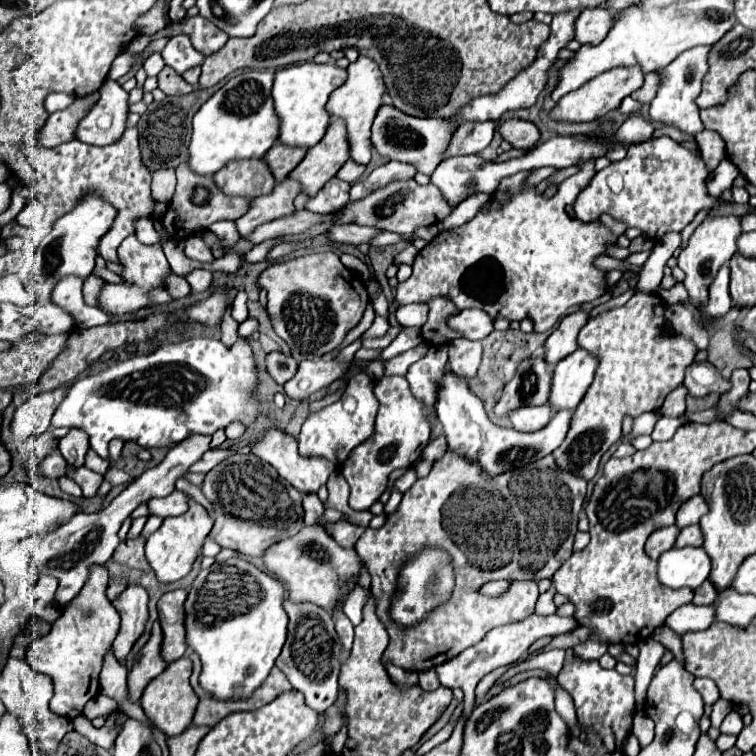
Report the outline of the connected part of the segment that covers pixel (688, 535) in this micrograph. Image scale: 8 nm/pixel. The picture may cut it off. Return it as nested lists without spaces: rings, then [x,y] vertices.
[[[689,525],[689,527],[685,527],[685,529],[679,531],[677,541],[675,541],[675,547],[687,547],[687,545],[699,547],[701,543],[703,543],[703,537],[701,537],[699,525]]]

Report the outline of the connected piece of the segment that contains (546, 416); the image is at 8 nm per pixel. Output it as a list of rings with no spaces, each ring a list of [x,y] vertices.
[[[543,405],[543,407],[521,407],[509,415],[513,429],[525,431],[525,433],[543,429],[549,419],[551,419],[551,411],[547,405]]]

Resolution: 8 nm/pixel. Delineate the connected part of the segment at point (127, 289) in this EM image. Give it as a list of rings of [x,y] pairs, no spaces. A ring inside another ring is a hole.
[[[129,235],[123,239],[121,247],[119,247],[119,259],[121,265],[125,265],[123,271],[123,285],[105,285],[105,289],[101,291],[101,307],[109,313],[109,315],[123,315],[123,313],[131,313],[137,311],[141,307],[151,305],[147,291],[153,287],[161,287],[163,279],[169,271],[169,263],[165,259],[165,253],[161,249],[161,245],[145,245],[137,239],[137,235]]]

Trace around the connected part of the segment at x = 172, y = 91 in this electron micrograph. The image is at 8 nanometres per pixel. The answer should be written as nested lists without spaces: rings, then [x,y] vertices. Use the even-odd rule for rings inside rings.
[[[167,65],[161,69],[161,73],[157,75],[157,79],[159,79],[159,89],[165,95],[185,95],[185,93],[193,91],[193,85],[189,85],[181,75],[177,75]]]

